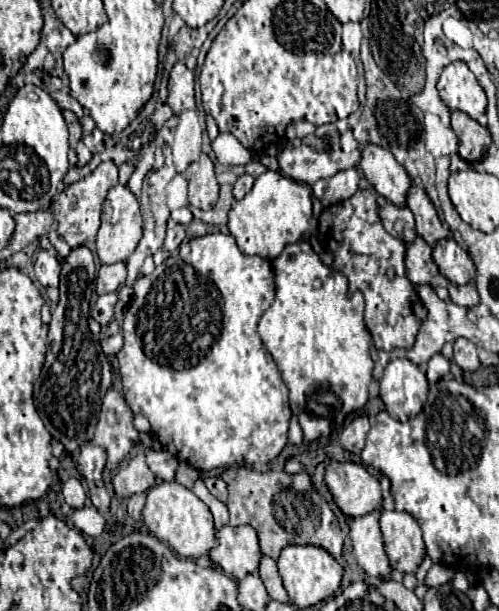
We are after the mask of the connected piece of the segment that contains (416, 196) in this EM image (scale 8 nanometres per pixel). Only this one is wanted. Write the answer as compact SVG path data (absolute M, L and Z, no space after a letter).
M412 185L410 193L408 193L408 207L416 219L416 233L420 237L424 237L424 241L428 245L434 245L436 241L440 241L444 237L450 237L448 229L438 219L438 213L436 213L432 201L428 199L424 187Z

